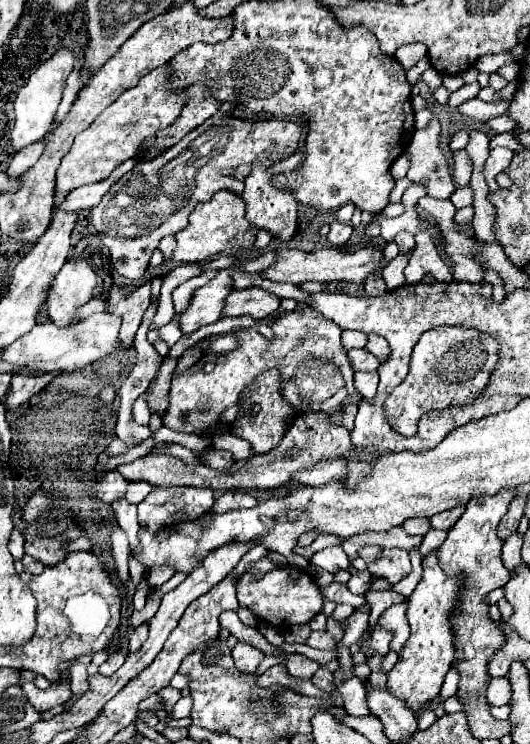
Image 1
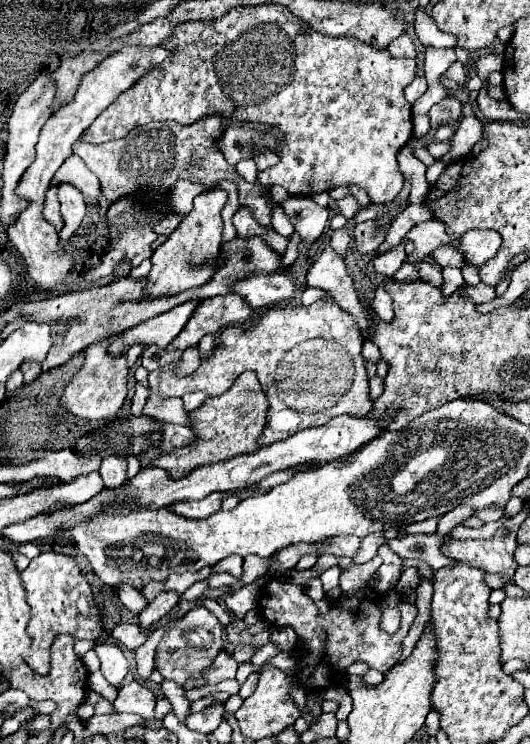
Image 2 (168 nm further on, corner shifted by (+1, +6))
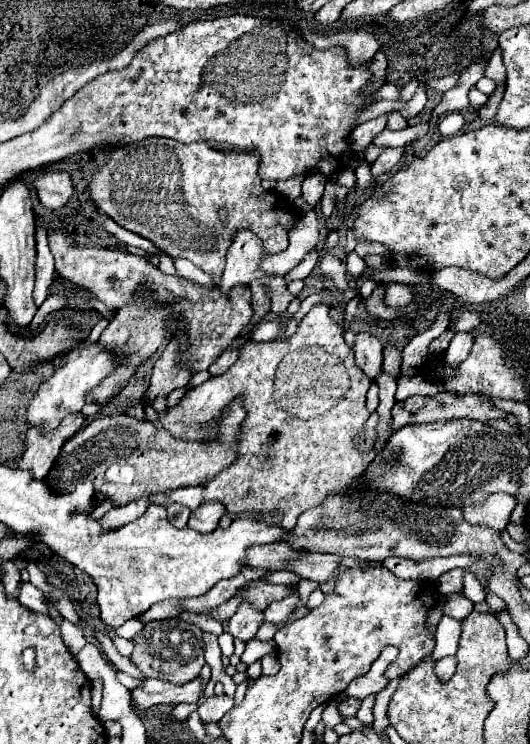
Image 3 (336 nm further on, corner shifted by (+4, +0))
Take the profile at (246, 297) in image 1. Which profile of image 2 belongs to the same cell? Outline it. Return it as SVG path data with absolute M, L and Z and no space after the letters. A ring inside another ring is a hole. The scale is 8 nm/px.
M237 294L207 298L197 306L183 332L169 344L169 350L197 346L205 334L215 334L219 328L243 324L251 314L251 306L247 306L247 302Z

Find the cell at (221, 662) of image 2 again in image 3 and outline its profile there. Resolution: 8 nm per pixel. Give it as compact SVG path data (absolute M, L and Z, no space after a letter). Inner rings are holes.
M200 678L184 684L174 686L164 680L146 680L142 686L130 690L130 706L134 712L144 712L150 706L156 704L180 704L180 702L198 702L198 698L204 694L204 688L200 684Z

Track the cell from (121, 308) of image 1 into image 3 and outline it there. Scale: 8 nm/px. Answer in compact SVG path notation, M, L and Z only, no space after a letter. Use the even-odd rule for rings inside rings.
M76 412L66 416L60 426L56 426L54 430L50 430L46 436L40 436L40 432L36 428L30 428L26 432L24 438L24 454L18 460L18 468L20 470L30 470L32 476L36 476L36 480L42 480L48 470L52 468L62 444L76 434L82 426L84 426L84 418Z

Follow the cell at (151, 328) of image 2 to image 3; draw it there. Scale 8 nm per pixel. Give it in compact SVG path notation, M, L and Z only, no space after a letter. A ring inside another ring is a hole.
M98 344L84 348L84 346L76 346L66 358L64 364L48 378L40 384L40 388L34 392L28 408L26 408L26 422L30 428L38 428L40 434L44 436L48 430L56 428L62 418L66 418L68 414L80 412L84 406L84 396L88 390L92 390L96 384L100 384L100 380L104 380L104 376L108 376L108 372L112 372L112 358L108 356L108 352L104 352Z

